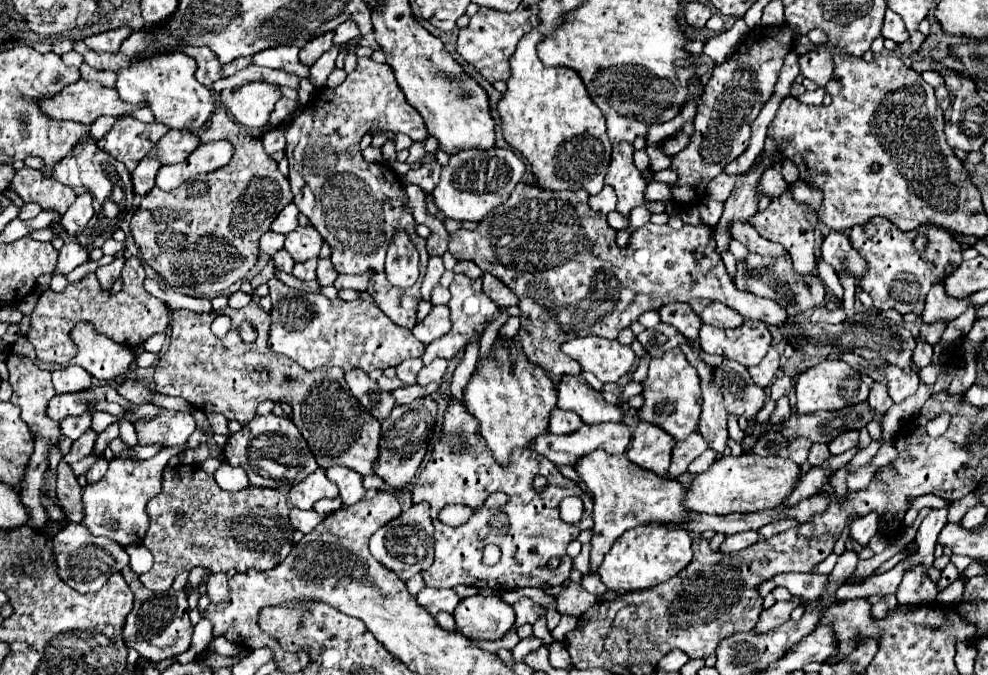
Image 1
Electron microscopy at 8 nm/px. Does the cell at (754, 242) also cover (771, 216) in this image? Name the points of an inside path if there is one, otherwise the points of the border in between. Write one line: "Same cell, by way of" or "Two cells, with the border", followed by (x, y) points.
Two cells, with the border (748, 222), (763, 238), (783, 246), (788, 255)

